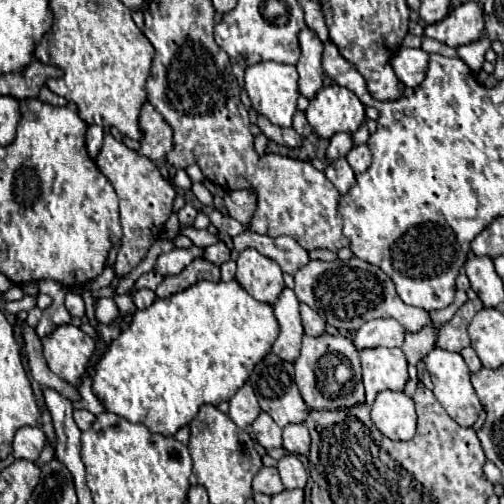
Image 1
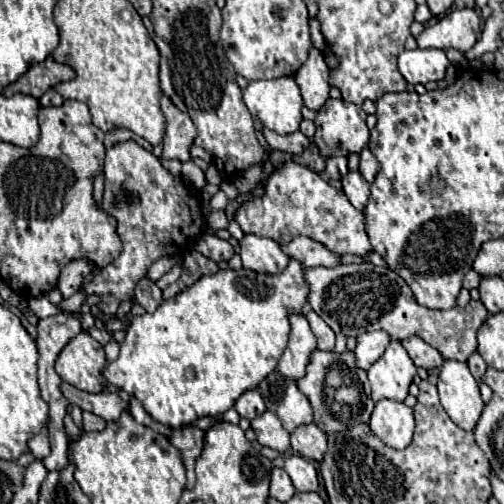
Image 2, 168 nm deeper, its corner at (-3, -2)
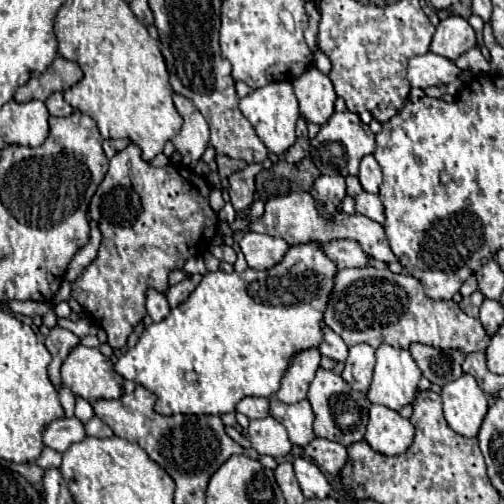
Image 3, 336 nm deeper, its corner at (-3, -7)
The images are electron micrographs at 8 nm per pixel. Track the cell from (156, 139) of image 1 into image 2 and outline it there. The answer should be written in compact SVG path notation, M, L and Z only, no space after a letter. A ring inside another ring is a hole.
M162 95L162 113L166 115L166 135L164 135L164 159L180 159L180 161L190 161L190 147L196 137L196 127L192 119L180 111L166 95Z

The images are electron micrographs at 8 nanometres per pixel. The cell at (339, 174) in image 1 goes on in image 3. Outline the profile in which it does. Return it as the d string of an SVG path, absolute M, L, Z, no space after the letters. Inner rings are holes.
M362 190L354 200L356 200L356 212L358 214L368 216L374 222L384 222L384 208L382 208L382 202L376 194Z

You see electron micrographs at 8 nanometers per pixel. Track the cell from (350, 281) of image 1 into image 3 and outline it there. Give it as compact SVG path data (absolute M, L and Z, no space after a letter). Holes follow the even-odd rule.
M346 268L336 272L324 322L346 340L346 346L368 342L372 348L390 344L400 350L408 348L412 342L420 342L442 350L470 354L484 352L490 340L480 320L466 316L456 302L424 298L422 284L410 274L394 274L376 268Z

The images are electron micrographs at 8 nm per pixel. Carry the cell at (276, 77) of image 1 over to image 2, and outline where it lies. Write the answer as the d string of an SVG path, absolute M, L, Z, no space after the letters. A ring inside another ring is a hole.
M292 77L252 81L244 89L244 105L266 129L280 135L298 131L302 115L300 87Z

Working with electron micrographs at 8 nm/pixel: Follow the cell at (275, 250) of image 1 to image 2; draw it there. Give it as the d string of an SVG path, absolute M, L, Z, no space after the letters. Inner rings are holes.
M298 237L294 241L290 241L288 245L282 245L282 249L286 251L286 255L290 255L292 259L298 259L306 269L308 267L336 267L340 265L342 255L330 251L328 247L324 247L322 243L310 239L310 237Z

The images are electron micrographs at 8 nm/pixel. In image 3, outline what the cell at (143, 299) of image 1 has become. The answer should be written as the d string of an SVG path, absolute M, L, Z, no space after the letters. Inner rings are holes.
M148 288L146 290L146 310L154 322L164 320L170 314L170 306L168 306L166 296L154 288Z

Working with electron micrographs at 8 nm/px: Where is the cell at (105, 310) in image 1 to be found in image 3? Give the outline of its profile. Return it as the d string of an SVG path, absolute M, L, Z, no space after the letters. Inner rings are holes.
M130 144L126 150L110 158L108 174L98 186L90 202L90 218L94 218L102 230L102 244L96 260L84 270L82 278L72 284L72 298L76 298L88 314L108 332L108 344L112 348L124 348L128 334L146 316L144 292L146 288L156 288L164 292L168 288L166 280L172 270L184 266L192 256L200 256L208 250L216 234L216 214L208 204L210 184L196 176L190 168L169 164L166 168L154 168L142 160L140 148Z

